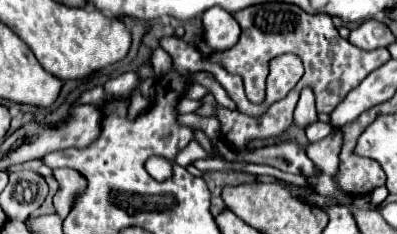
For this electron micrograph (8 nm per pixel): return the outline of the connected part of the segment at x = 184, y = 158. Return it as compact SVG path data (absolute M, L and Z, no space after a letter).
M193 140L193 142L189 142L189 144L175 156L175 162L177 162L179 166L187 166L187 164L191 164L191 162L197 160L197 158L207 158L207 152Z

